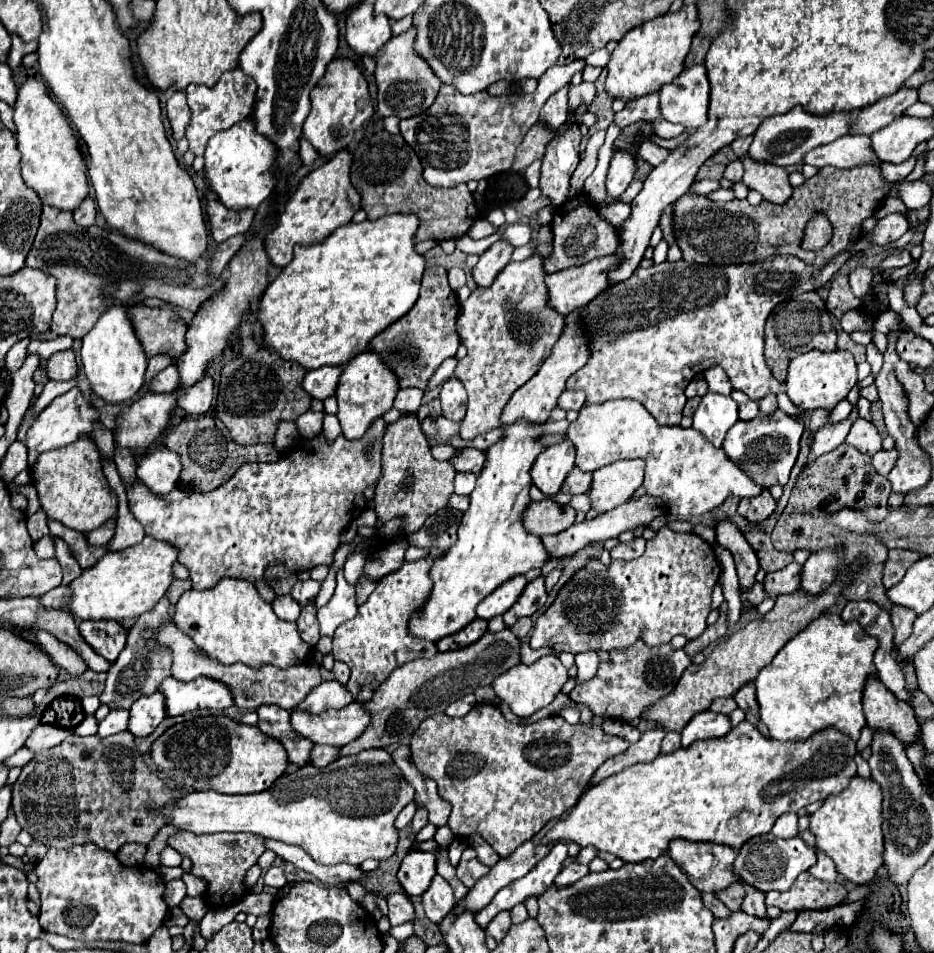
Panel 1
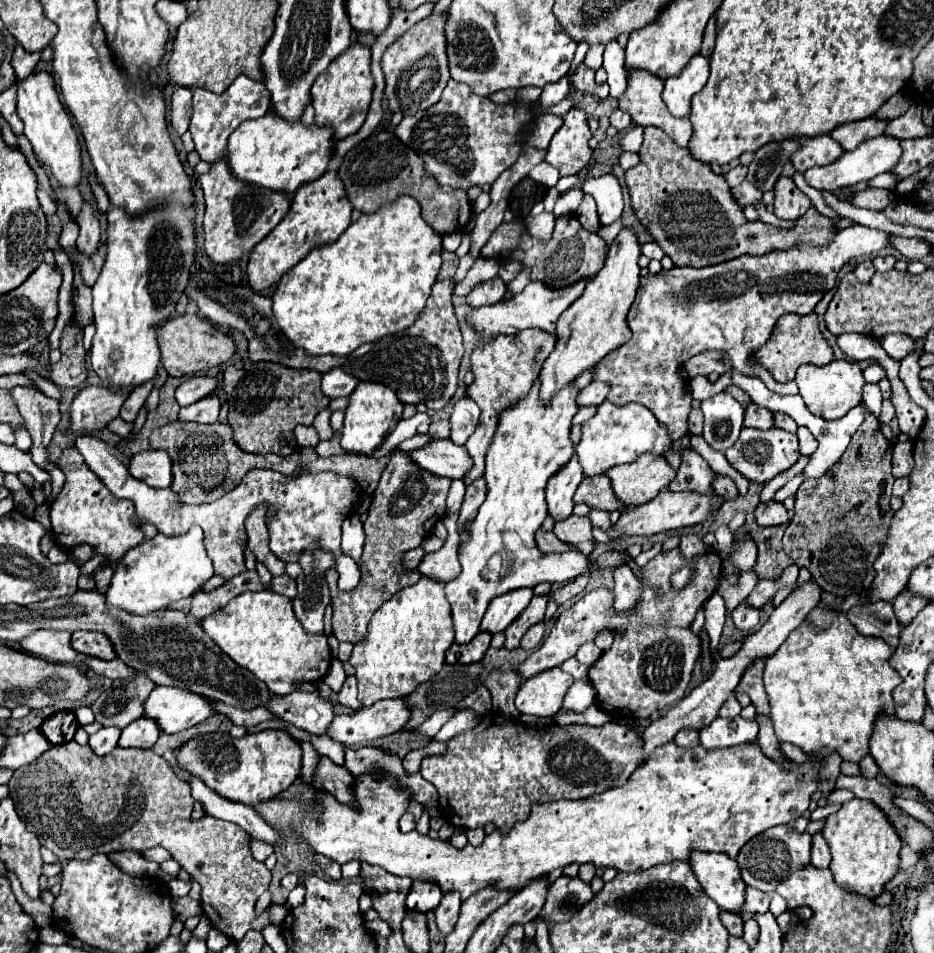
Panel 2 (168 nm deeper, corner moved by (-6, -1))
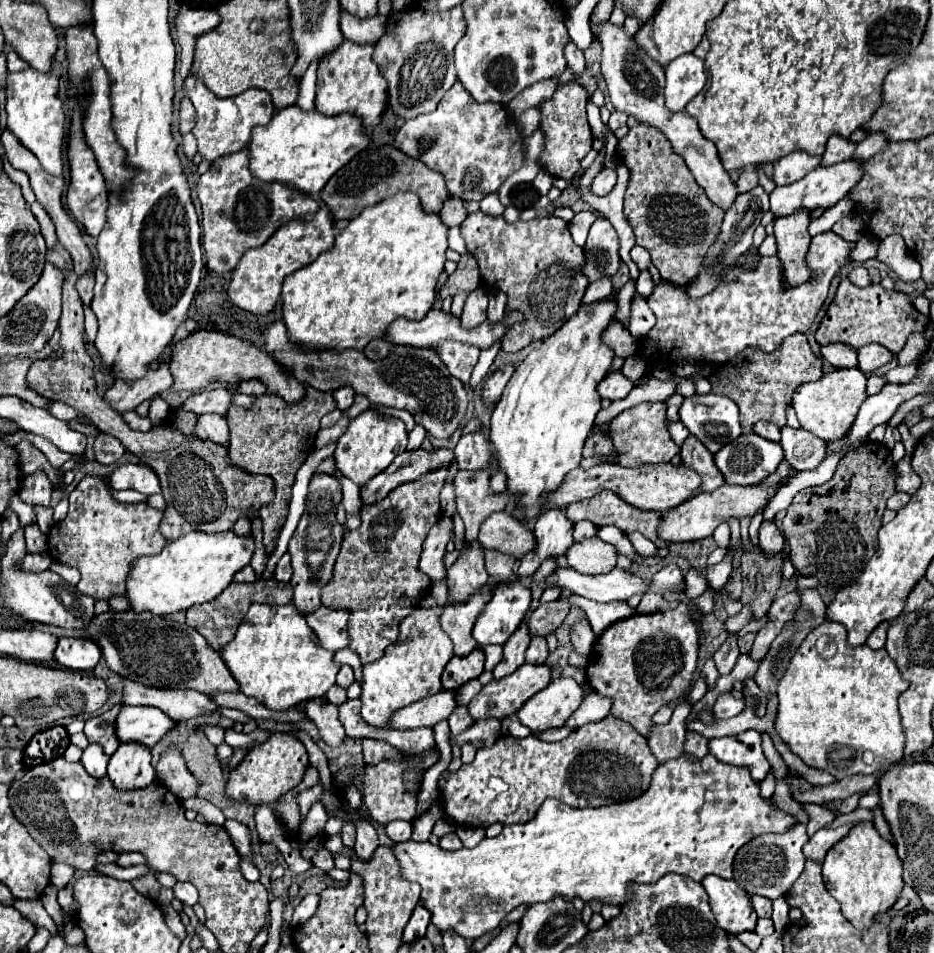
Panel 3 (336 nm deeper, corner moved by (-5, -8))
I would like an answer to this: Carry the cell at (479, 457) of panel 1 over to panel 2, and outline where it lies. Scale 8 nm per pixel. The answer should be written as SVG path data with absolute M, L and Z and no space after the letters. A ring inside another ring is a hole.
M432 440L426 448L410 452L414 462L438 476L464 478L472 468L472 458L464 446L456 446L452 440Z

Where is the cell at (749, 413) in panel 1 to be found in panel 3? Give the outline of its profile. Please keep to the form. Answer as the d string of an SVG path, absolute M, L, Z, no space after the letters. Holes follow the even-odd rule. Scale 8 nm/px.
M759 421L759 423L753 427L753 431L755 431L757 435L769 439L769 441L779 441L779 439L781 439L781 429L779 429L777 425L773 425L773 423L767 423L767 421Z

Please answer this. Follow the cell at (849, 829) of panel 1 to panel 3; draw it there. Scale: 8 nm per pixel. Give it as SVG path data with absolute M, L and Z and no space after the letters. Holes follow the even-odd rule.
M869 821L857 823L843 841L829 849L823 861L825 887L841 903L841 913L845 919L857 929L869 929L879 913L891 911L903 889L901 873L903 867L895 845L883 839Z

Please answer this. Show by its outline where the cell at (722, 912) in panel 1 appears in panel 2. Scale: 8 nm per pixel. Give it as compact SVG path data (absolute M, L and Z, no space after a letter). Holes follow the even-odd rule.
M720 912L720 920L722 920L722 924L726 926L726 930L732 934L732 936L742 936L742 926L744 926L744 922L742 922L742 918L738 916L738 914L734 914L734 912Z

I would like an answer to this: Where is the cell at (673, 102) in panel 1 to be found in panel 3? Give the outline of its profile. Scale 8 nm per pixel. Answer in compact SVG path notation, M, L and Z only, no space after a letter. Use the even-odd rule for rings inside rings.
M685 53L665 65L665 101L673 111L683 111L685 105L705 87L703 59L693 53Z

